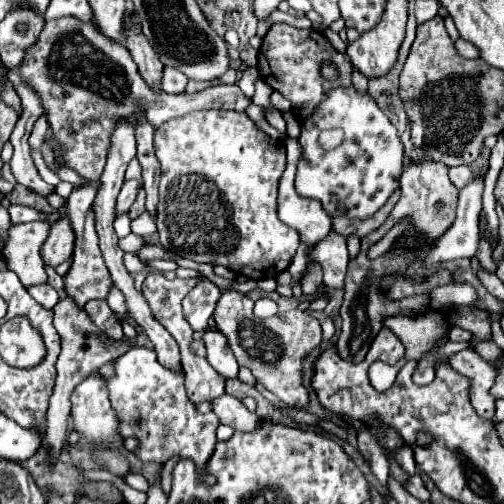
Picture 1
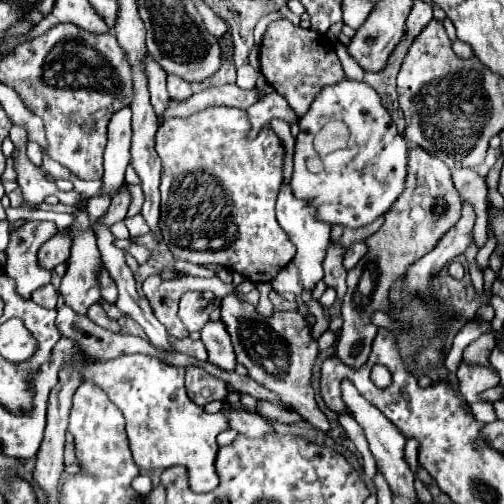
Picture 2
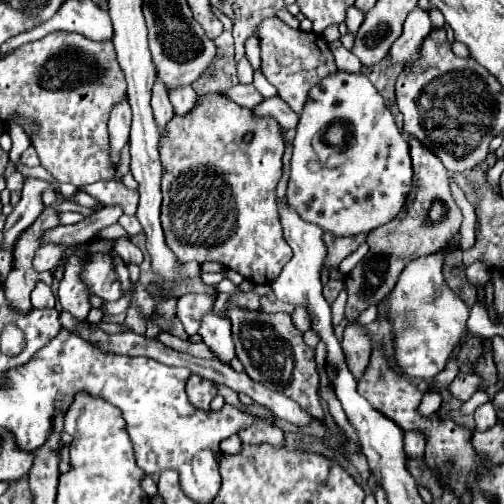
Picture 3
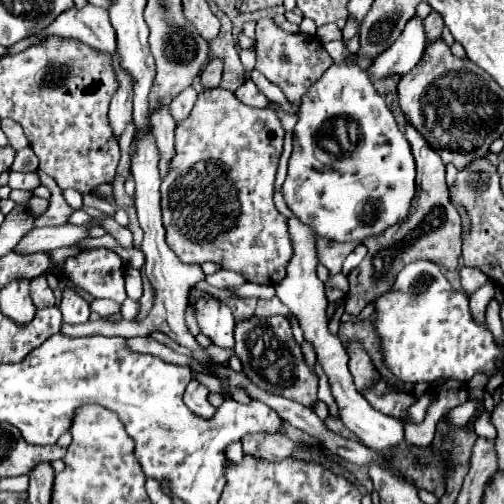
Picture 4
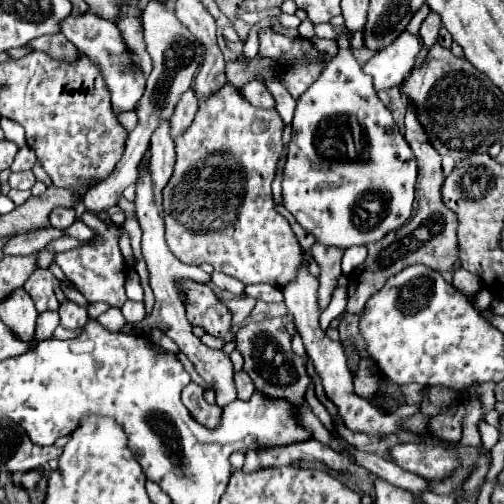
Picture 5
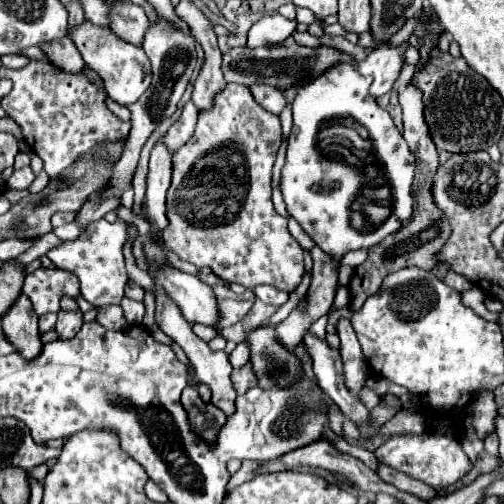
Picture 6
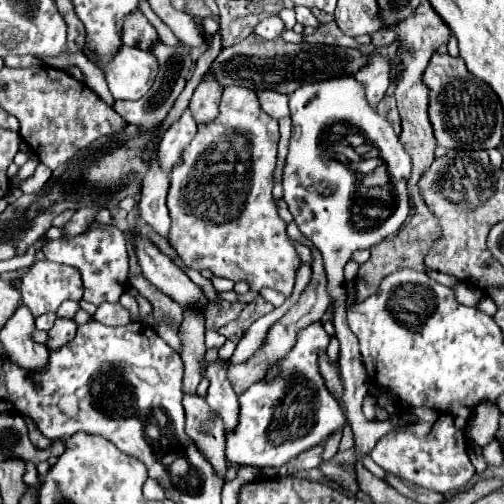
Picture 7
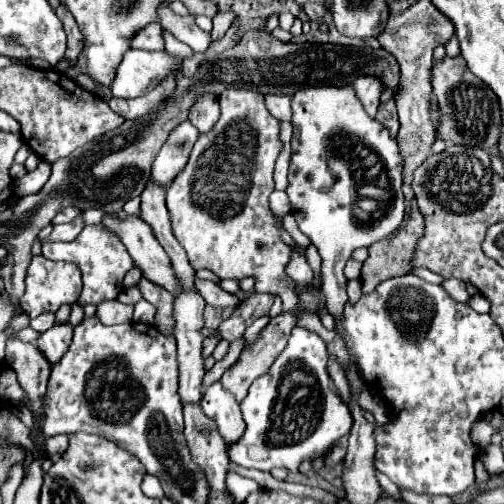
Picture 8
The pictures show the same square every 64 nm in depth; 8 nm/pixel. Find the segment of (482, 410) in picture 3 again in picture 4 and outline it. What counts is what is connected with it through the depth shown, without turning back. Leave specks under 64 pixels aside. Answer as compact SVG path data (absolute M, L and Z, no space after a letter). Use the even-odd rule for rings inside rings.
M486 410L476 418L476 422L474 422L474 430L476 430L478 436L488 436L488 440L494 440L494 438L496 438L496 428L492 426L492 422L490 422Z

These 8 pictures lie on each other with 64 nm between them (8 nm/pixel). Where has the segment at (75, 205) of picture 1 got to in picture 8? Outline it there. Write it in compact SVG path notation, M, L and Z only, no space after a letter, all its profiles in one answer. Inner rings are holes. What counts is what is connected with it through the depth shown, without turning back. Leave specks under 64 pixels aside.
M54 324L50 330L42 332L38 338L38 348L48 356L50 364L58 364L60 356L68 350L68 344L72 340L72 326L66 324Z

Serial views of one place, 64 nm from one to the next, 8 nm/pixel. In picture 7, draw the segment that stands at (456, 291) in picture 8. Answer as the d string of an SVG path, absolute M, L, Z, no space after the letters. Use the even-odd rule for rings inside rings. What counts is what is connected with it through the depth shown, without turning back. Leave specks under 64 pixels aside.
M460 282L458 286L454 286L454 294L456 294L456 300L464 306L476 306L478 300L482 298L482 292L480 290L470 290L464 282Z

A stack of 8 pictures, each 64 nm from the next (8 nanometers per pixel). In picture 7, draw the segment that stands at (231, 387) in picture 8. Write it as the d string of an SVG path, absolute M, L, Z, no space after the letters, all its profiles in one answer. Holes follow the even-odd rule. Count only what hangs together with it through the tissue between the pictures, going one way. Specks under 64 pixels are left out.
M316 248L312 250L312 272L314 272L314 274L312 274L312 280L310 280L310 284L304 288L304 292L300 294L298 302L268 330L262 346L260 346L246 362L228 368L228 380L230 380L230 384L232 384L232 388L234 388L234 392L236 392L238 396L244 394L244 392L248 390L248 386L252 386L254 382L262 380L262 378L266 376L268 368L270 368L274 362L278 362L278 360L294 346L294 342L296 342L296 332L302 330L302 328L306 328L306 326L312 324L312 322L318 322L318 320L324 316L326 308L330 306L330 296L326 294L326 276L324 276L324 268L322 268L322 258L320 258L320 252L318 252Z

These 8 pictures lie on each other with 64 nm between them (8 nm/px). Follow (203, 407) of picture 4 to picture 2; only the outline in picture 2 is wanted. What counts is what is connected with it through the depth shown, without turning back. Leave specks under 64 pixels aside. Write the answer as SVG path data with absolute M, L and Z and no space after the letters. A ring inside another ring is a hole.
M186 368L186 392L194 404L206 406L208 402L222 400L226 396L226 384L208 376L200 368Z

